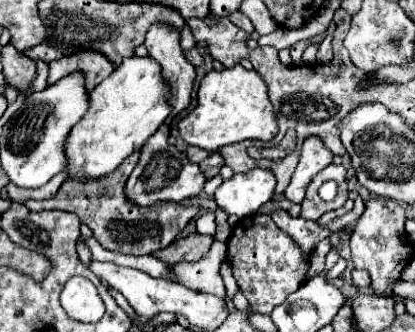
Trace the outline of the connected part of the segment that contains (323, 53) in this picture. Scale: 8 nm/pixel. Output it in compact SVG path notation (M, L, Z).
M331 22L330 26L326 31L327 35L319 46L316 56L316 64L327 64L332 60L333 50L332 50L331 42L333 39L335 28L336 28L335 23Z

